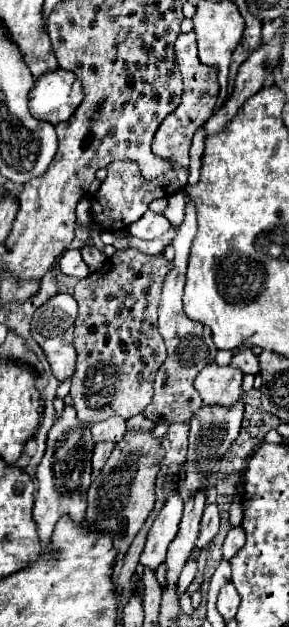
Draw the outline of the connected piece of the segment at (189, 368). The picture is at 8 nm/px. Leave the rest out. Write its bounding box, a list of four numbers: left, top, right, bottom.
[143,201,217,423]

